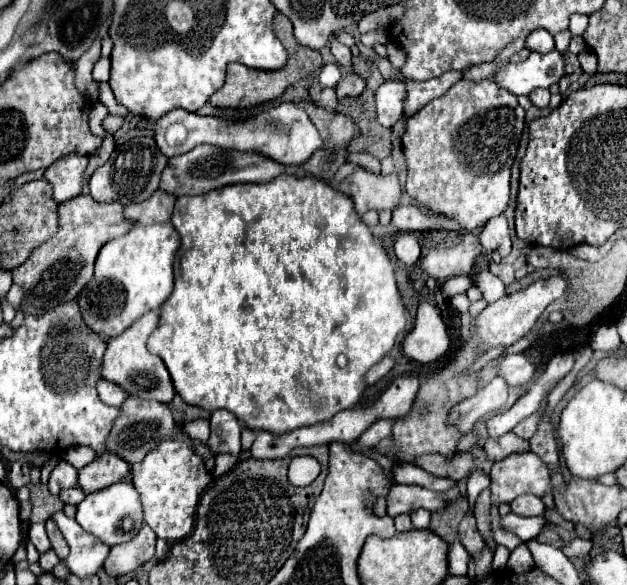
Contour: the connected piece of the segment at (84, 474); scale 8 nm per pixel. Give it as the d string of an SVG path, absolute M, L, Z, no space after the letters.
M104 452L96 460L78 470L78 486L90 494L94 490L124 480L128 474L130 474L130 464L126 460L122 460L114 452Z

